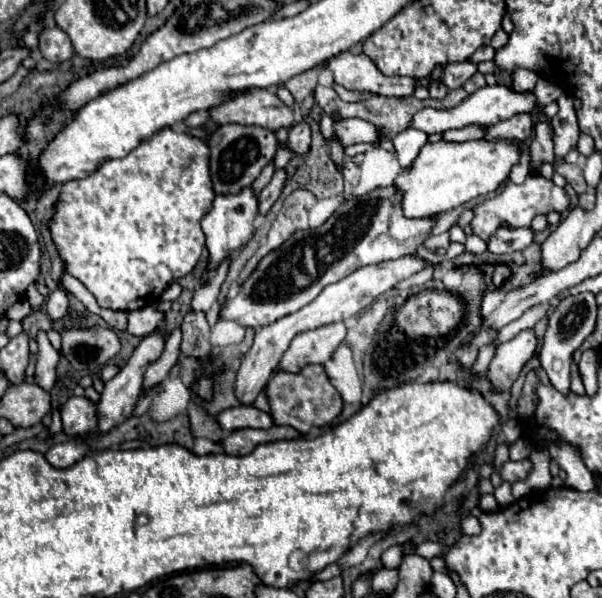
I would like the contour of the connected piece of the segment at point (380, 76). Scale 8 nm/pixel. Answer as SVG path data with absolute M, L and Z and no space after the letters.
M341 52L327 60L329 70L335 76L335 82L347 90L365 90L383 96L411 96L415 82L429 86L429 78L401 78L385 76L365 54Z

